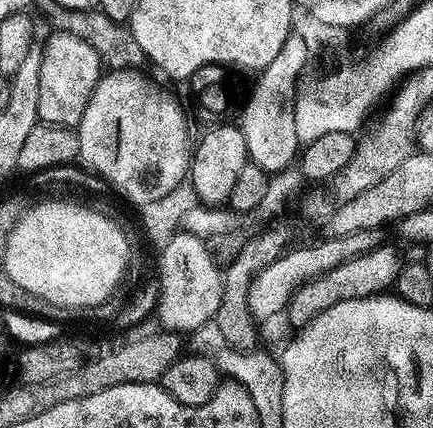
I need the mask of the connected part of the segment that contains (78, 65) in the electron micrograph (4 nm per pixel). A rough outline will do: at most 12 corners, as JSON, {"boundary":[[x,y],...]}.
{"boundary":[[55,32],[41,66],[42,123],[75,130],[99,85],[88,42]]}

